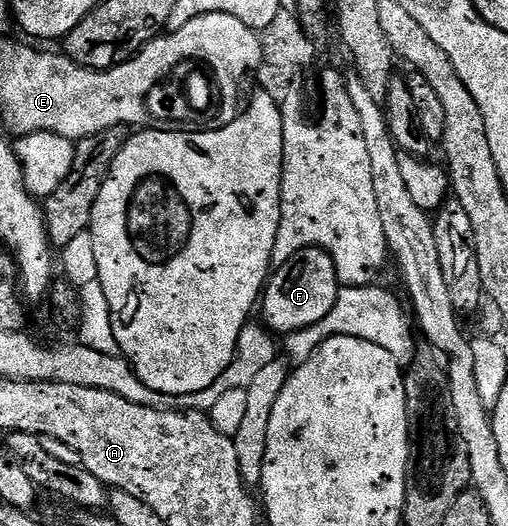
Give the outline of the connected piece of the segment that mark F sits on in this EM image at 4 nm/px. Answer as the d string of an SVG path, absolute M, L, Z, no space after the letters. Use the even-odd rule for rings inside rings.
M304 247L303 249L299 249L286 263L280 264L270 274L265 285L265 290L259 300L259 315L261 311L262 319L260 319L260 322L270 332L276 333L281 337L286 337L293 331L303 330L308 326L315 325L323 317L327 316L327 313L331 311L331 307L335 305L338 290L337 270L335 269L333 258L321 247Z

